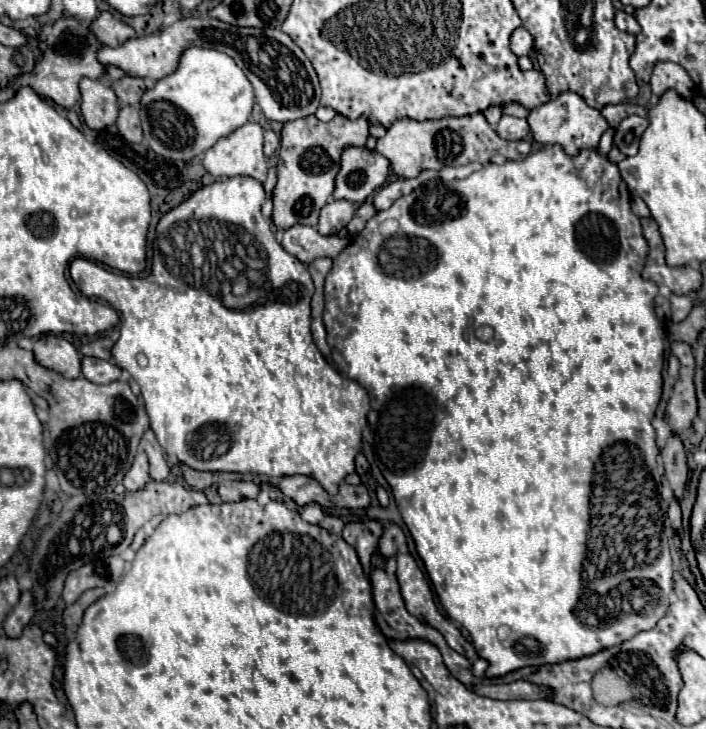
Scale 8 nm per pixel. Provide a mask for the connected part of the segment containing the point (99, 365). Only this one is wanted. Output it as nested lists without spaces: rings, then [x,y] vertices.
[[[84,357],[82,359],[82,375],[92,381],[92,383],[112,383],[120,377],[120,367],[104,361],[104,359],[96,359],[96,357]]]

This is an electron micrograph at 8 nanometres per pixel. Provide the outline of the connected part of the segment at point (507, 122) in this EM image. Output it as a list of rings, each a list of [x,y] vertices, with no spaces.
[[[502,115],[502,119],[500,119],[498,125],[496,125],[496,133],[498,133],[502,139],[518,141],[518,139],[524,139],[524,137],[530,133],[530,127],[528,127],[526,119]]]

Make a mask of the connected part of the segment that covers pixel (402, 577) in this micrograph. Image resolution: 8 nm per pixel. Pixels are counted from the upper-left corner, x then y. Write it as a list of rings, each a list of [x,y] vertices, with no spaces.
[[[398,553],[396,561],[398,561],[396,577],[398,577],[400,591],[402,591],[402,597],[406,601],[406,609],[410,611],[410,615],[414,615],[414,617],[422,619],[422,623],[438,629],[454,651],[458,651],[460,655],[466,655],[470,661],[476,661],[478,655],[476,655],[472,643],[466,641],[462,637],[462,633],[452,625],[452,621],[448,621],[436,609],[430,585],[426,583],[424,573],[416,565],[414,557],[408,553]]]

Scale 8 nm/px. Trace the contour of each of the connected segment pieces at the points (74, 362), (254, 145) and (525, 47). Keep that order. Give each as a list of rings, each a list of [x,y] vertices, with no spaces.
[[[42,335],[34,341],[34,359],[68,379],[80,377],[80,355],[72,343],[60,335]]]
[[[248,121],[242,127],[238,127],[236,131],[232,131],[230,135],[222,137],[214,147],[210,147],[204,153],[202,163],[204,163],[206,171],[212,173],[214,177],[244,175],[244,177],[252,177],[252,179],[264,183],[266,175],[268,175],[268,167],[266,167],[266,155],[264,155],[262,143],[264,143],[264,129],[258,123]]]
[[[518,27],[512,35],[510,35],[510,49],[520,57],[520,55],[528,55],[530,49],[532,49],[532,35],[524,29],[524,27]]]

